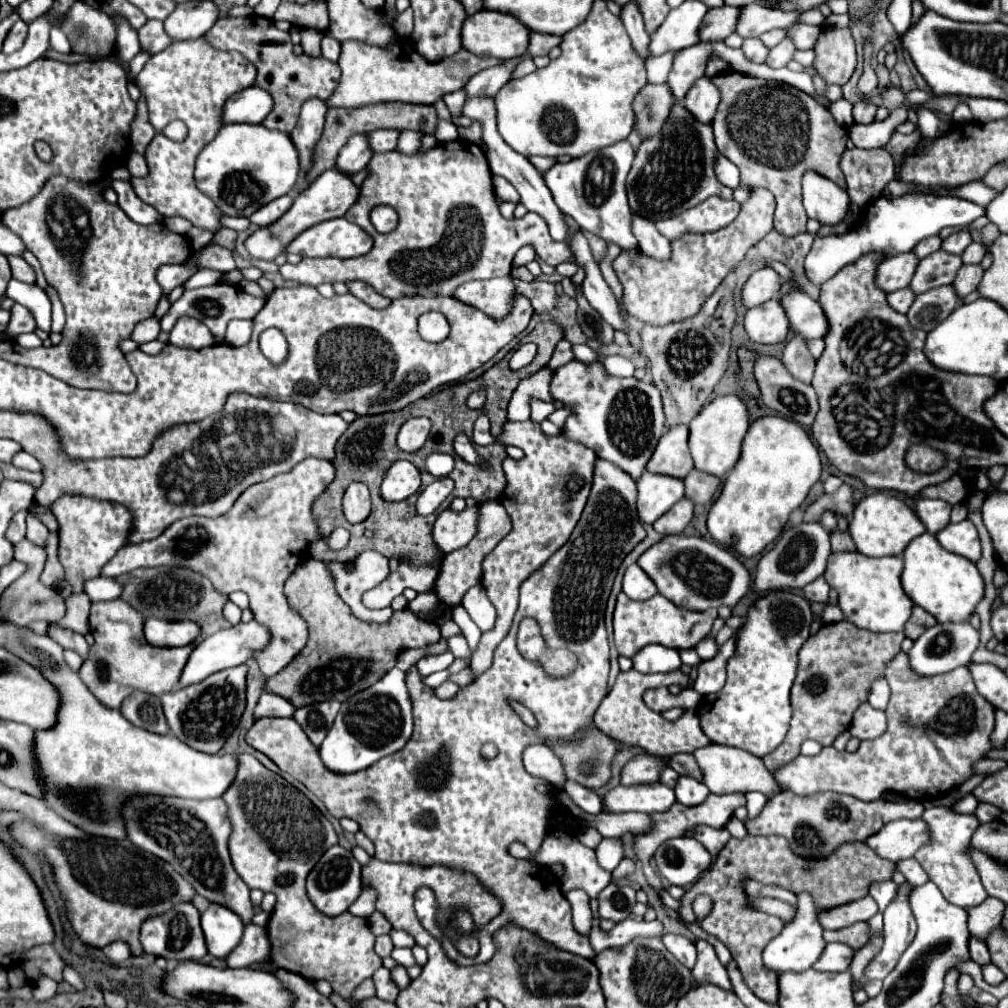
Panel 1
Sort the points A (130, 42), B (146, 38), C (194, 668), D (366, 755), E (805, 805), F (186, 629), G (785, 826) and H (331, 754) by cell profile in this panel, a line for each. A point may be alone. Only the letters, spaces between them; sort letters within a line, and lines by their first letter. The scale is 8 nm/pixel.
A
B
C
D H
E G
F

